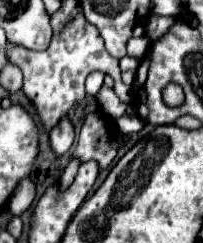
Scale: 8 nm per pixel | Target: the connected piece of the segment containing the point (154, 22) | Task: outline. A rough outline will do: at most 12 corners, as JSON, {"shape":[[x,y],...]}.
{"shape":[[151,16],[147,34],[163,38],[179,16]]}

